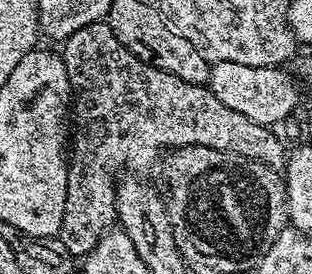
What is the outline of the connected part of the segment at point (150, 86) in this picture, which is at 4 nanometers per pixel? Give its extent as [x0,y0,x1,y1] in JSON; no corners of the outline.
[59,21,287,258]

